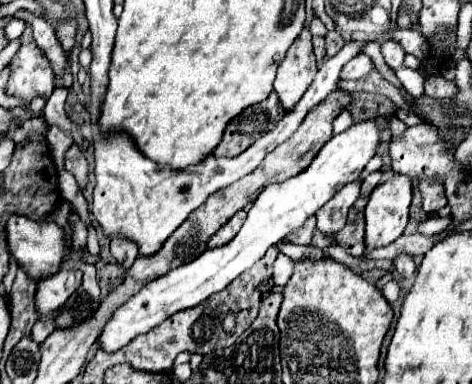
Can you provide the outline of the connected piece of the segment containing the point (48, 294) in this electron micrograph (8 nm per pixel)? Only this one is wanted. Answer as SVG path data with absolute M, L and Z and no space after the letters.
M58 272L38 283L36 291L36 309L40 313L38 323L32 329L32 341L42 343L52 331L54 325L54 313L66 303L66 299L82 285L82 273L78 272Z

